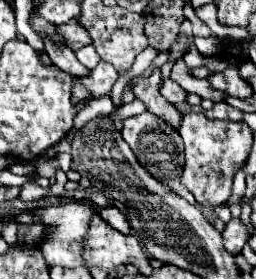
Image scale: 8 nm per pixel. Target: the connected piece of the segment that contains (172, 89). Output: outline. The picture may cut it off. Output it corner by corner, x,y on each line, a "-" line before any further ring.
167,78
167,80
163,82
163,86
161,86
161,94
163,94
171,104
185,102
185,96
187,96
187,92
185,92
177,82
173,82
171,78

